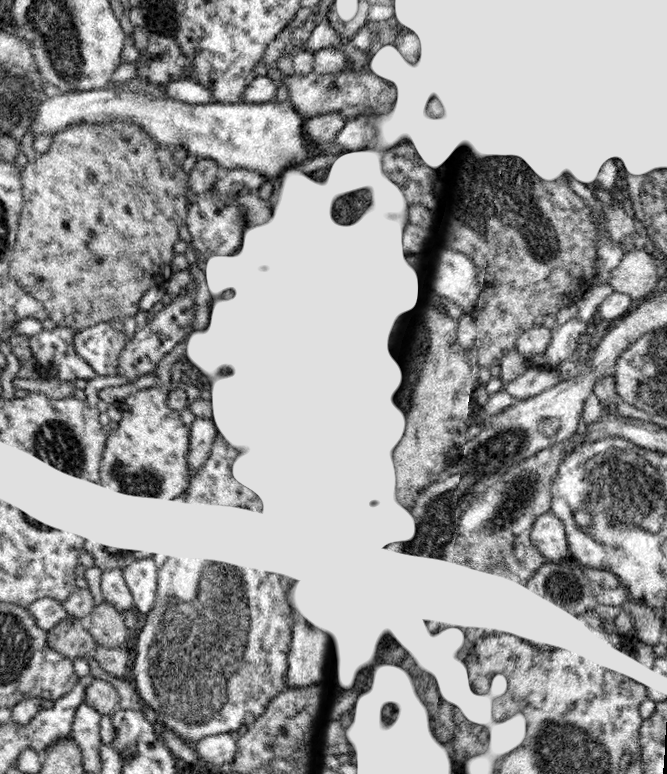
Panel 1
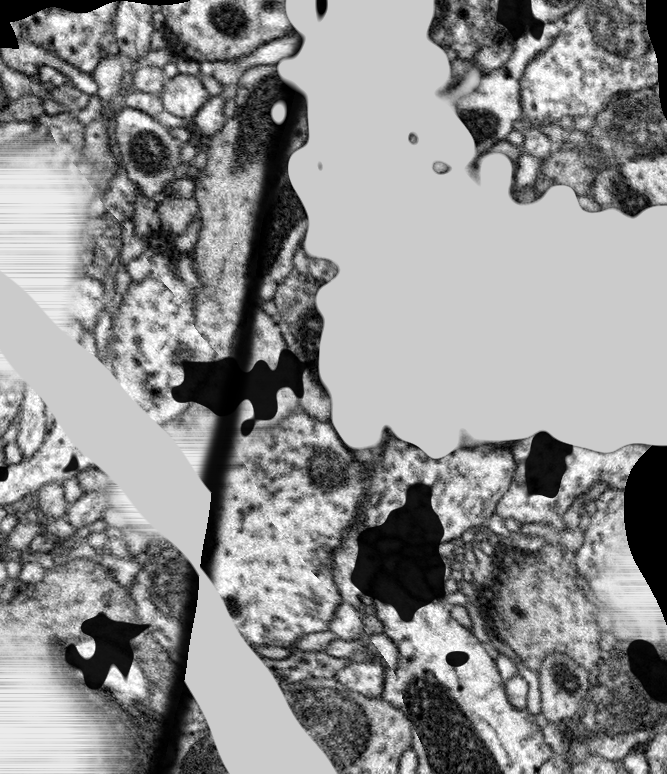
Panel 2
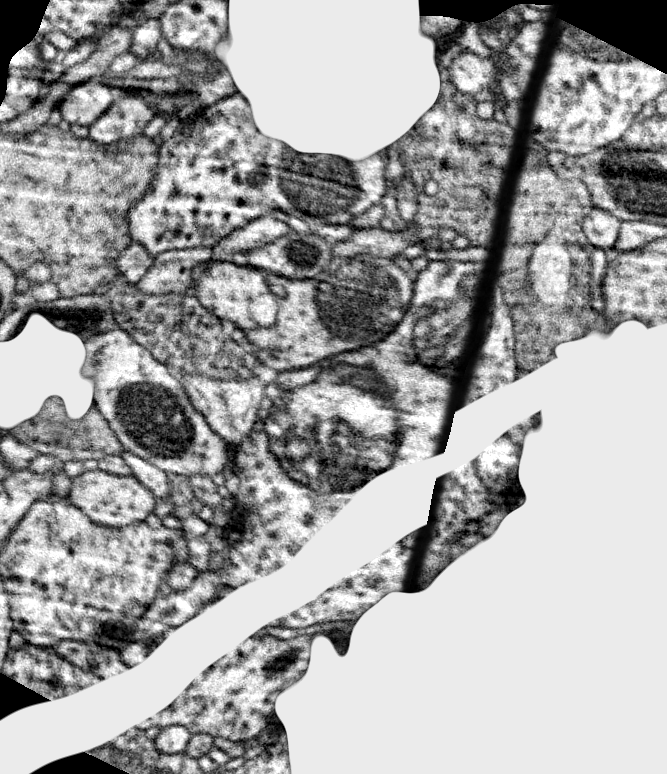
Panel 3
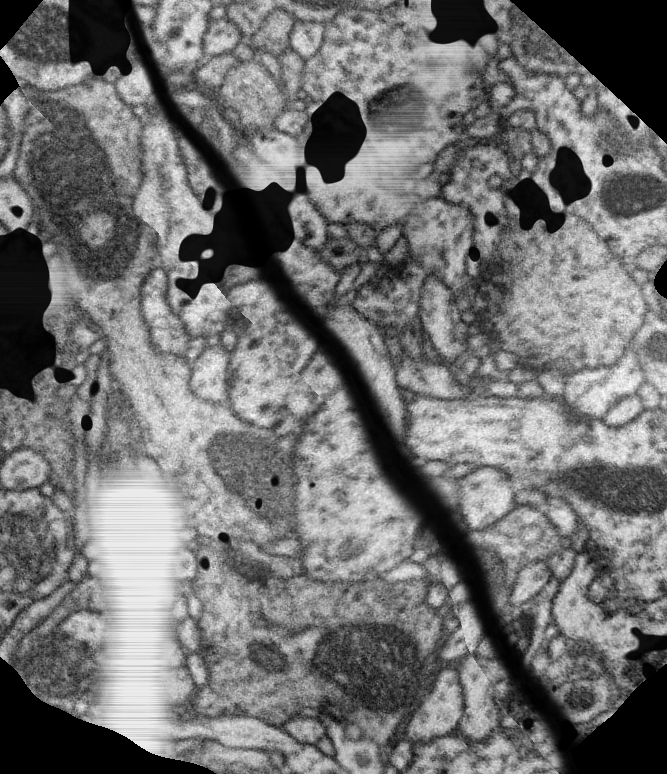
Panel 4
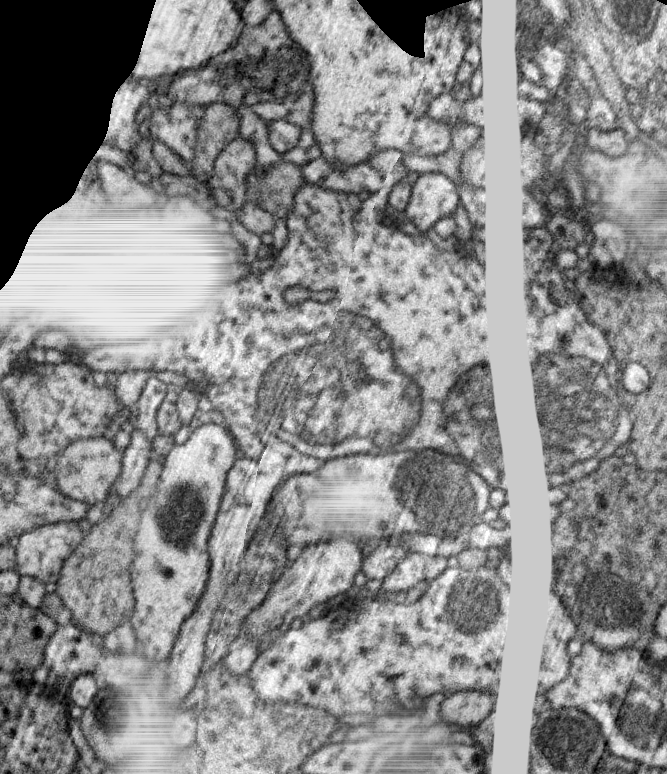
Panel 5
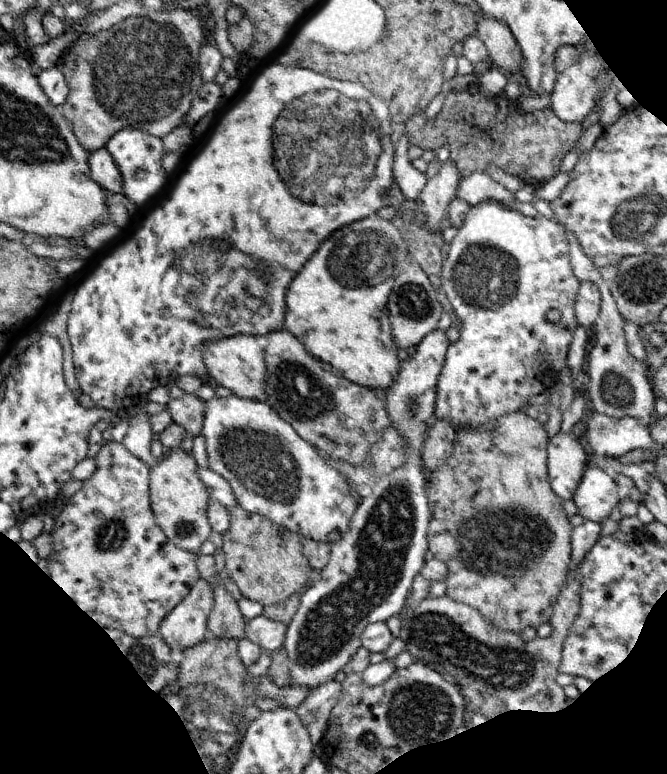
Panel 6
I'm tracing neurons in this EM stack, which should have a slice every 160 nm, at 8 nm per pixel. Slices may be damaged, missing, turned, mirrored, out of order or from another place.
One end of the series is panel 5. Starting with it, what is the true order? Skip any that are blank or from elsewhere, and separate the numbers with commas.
5, 3, 6, 2, 4, 1

